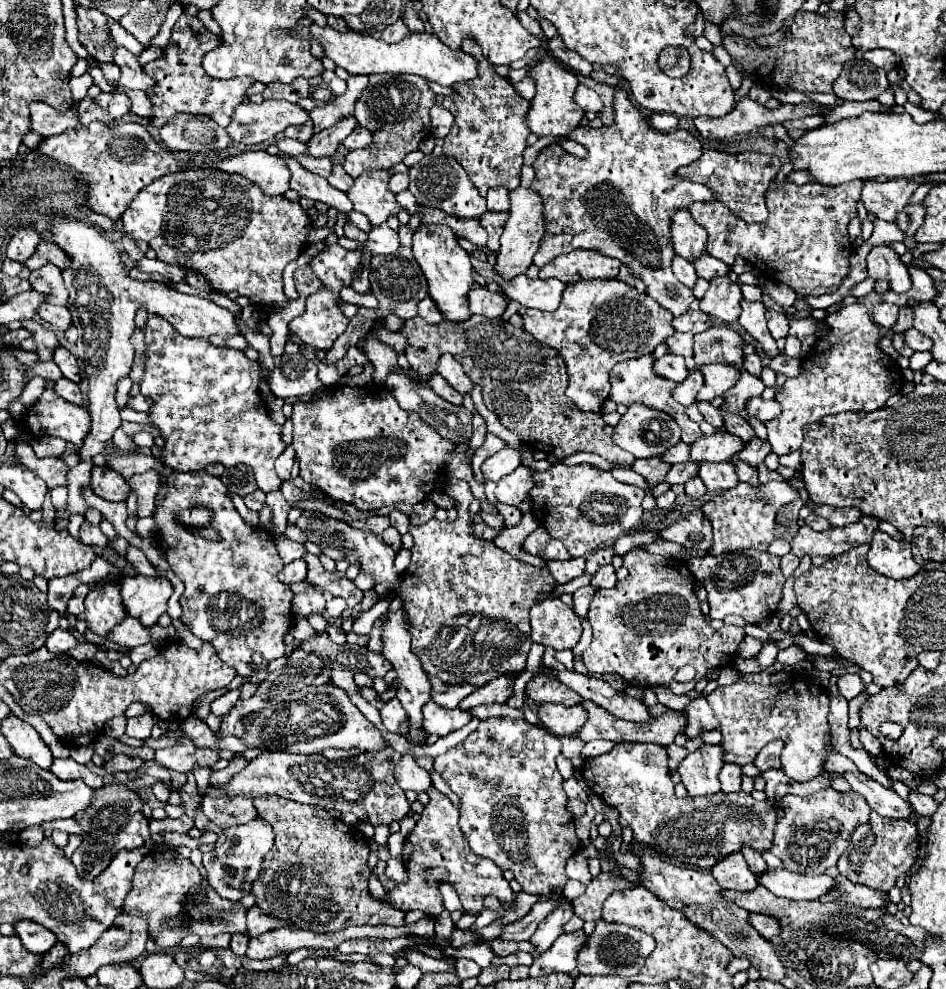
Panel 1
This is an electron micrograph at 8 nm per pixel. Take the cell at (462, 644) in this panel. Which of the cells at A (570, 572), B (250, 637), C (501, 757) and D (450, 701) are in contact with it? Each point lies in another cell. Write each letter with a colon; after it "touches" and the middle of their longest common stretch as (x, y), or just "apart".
A: touches (551, 574)
B: apart
C: apart
D: touches (464, 683)

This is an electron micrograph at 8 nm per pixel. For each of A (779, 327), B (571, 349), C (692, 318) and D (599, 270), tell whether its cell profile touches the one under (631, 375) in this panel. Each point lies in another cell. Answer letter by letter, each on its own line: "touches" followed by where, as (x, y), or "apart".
A: apart
B: touches (619, 362)
C: apart
D: apart

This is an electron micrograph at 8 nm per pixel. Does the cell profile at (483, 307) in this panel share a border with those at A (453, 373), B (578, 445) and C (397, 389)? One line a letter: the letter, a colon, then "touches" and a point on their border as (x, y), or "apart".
A: apart
B: touches (485, 316)
C: apart

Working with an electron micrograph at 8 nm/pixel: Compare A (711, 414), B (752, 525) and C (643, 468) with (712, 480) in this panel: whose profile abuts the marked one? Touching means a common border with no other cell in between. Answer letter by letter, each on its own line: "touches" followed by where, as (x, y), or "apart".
A: apart
B: touches (725, 490)
C: apart

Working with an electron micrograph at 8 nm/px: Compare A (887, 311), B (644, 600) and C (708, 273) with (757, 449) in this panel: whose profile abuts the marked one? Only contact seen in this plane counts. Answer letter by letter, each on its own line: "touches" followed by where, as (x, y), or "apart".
A: apart
B: apart
C: apart

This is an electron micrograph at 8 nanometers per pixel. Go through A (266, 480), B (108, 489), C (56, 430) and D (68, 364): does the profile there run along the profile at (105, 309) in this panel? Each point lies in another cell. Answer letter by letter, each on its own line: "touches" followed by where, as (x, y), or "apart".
A: touches (175, 328)
B: touches (89, 478)
C: touches (89, 425)
D: touches (78, 363)

